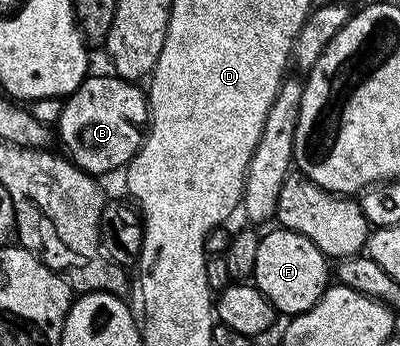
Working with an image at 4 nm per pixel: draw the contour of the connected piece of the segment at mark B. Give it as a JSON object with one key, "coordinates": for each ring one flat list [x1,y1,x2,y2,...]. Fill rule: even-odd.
{"coordinates":[[114,73,108,75,88,74,83,84,72,95,66,96,61,117,57,124,57,139,63,142,62,150,66,152,72,163,89,175,103,177,106,171,126,168,127,164,139,151,143,144,145,128,149,122,149,104,144,88,134,82,121,79]]}

